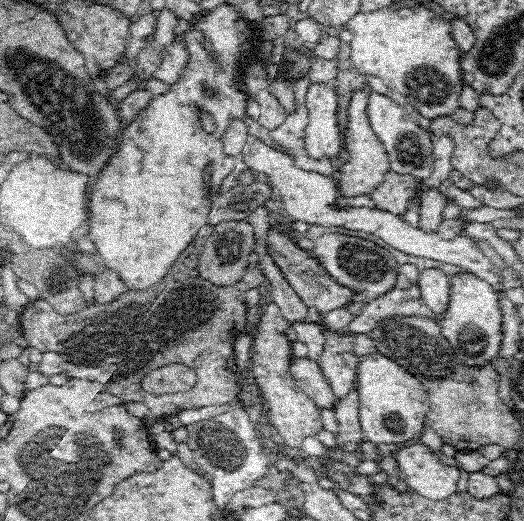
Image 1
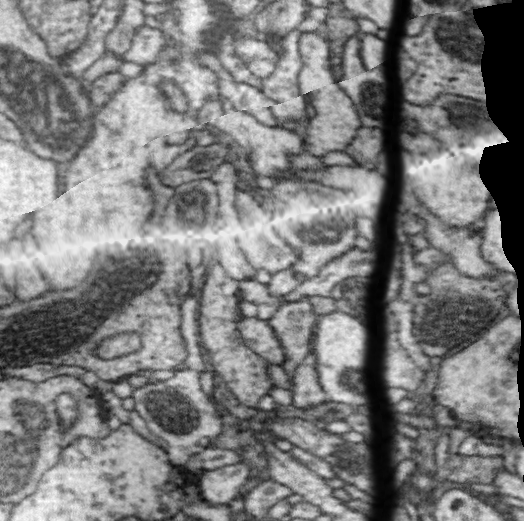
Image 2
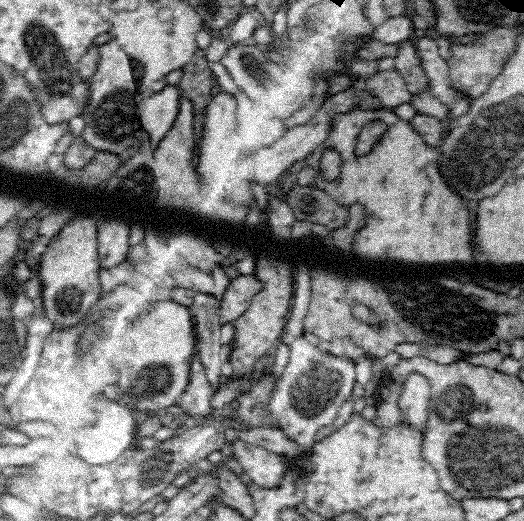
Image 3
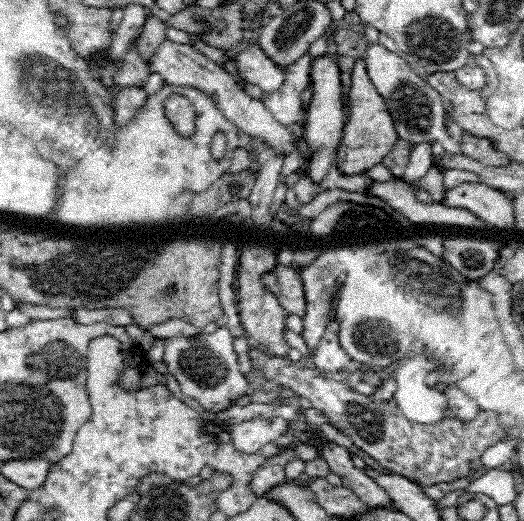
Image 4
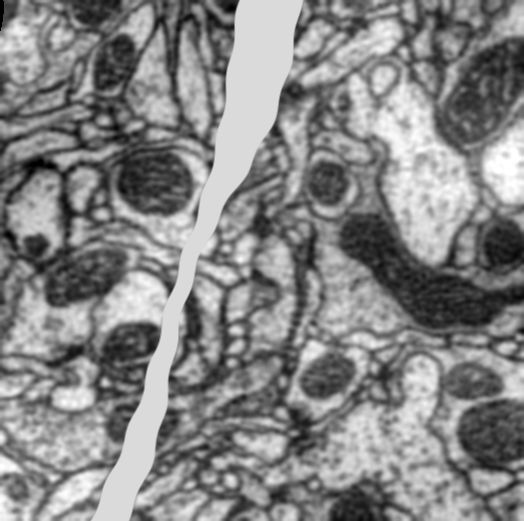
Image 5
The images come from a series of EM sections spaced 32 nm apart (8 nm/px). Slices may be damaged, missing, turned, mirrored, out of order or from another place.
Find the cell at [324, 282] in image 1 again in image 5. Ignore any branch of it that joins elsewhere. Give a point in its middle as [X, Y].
[236, 219]

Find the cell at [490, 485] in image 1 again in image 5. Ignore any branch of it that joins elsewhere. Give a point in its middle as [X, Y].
[41, 389]

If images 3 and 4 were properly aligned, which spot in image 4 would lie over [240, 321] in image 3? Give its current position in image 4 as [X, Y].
[286, 315]

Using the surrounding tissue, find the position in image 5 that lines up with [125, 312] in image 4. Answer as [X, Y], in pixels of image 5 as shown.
[407, 332]

